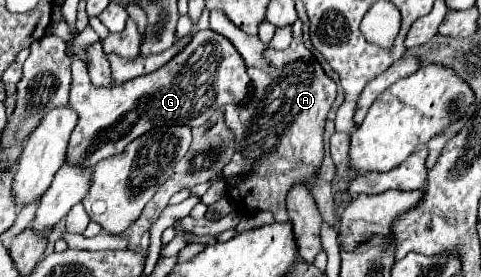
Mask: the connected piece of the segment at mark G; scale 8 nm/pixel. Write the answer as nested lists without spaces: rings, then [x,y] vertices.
[[[197,30],[193,32],[191,40],[185,44],[185,48],[175,54],[165,66],[159,70],[133,78],[125,84],[121,84],[121,92],[113,92],[113,88],[97,88],[91,84],[87,66],[83,60],[79,60],[71,50],[67,52],[71,60],[73,70],[73,82],[71,82],[71,96],[69,106],[73,106],[79,114],[79,122],[71,134],[69,148],[67,148],[67,160],[79,162],[83,166],[95,166],[99,160],[109,158],[117,152],[121,152],[129,142],[133,142],[137,136],[149,132],[155,126],[203,126],[217,110],[221,110],[227,104],[243,104],[243,100],[251,92],[251,78],[247,74],[247,66],[243,56],[237,52],[237,48],[221,34],[213,30]]]

